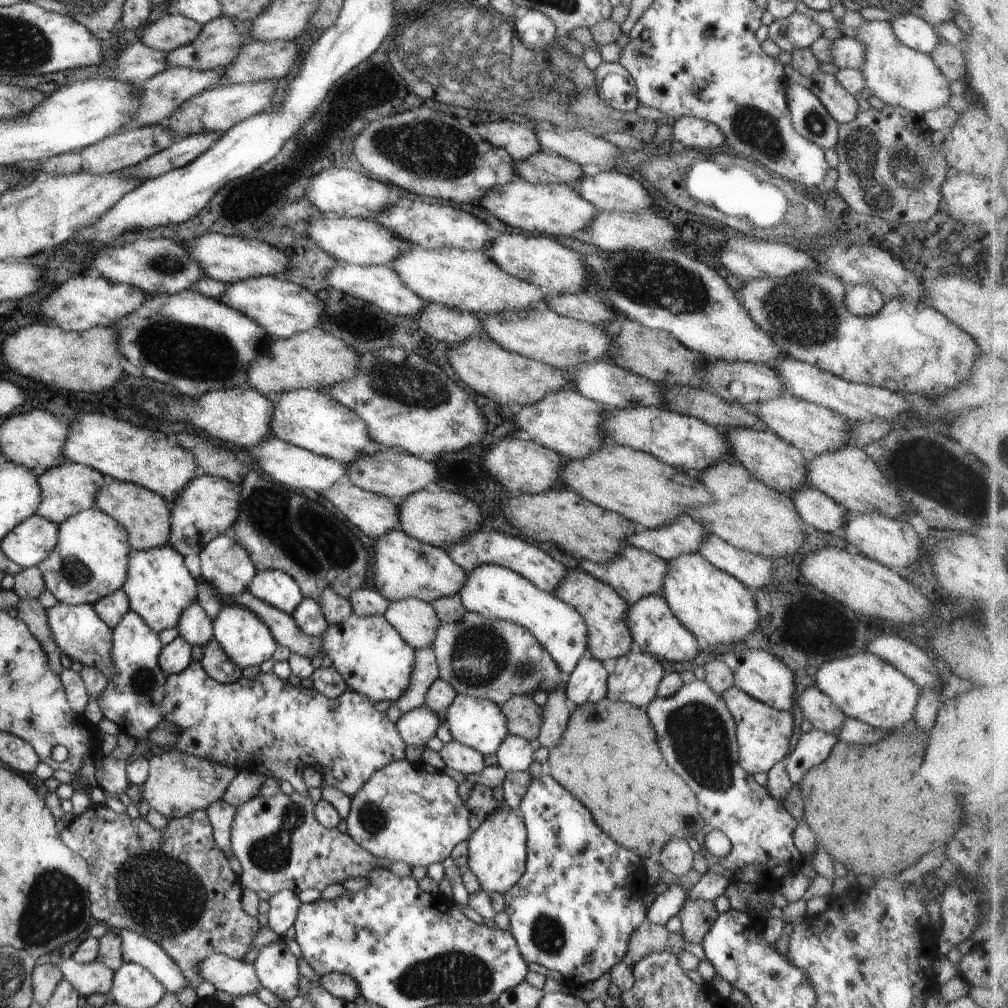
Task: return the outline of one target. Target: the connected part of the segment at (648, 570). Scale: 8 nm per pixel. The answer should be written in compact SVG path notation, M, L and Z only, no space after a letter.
M628 544L609 563L600 564L581 559L578 568L601 580L604 584L609 584L622 599L631 604L648 595L663 594L663 580L667 573L667 562L659 556L644 552Z

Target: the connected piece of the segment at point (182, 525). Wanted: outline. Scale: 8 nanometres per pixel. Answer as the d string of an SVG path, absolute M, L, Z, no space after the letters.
M200 473L192 479L181 492L176 503L169 503L171 508L172 548L183 556L196 556L213 538L230 530L241 514L241 492L237 484L225 478Z

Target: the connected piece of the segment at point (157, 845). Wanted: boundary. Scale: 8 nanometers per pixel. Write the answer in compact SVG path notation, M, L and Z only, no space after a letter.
M92 804L82 814L75 815L74 818L63 828L62 836L71 849L80 857L84 857L89 867L91 875L89 886L89 897L91 900L91 908L93 915L98 919L99 923L103 923L113 930L130 929L139 932L141 935L147 936L156 944L159 944L166 954L175 960L179 971L188 982L188 986L196 988L194 982L199 978L199 964L211 954L218 953L229 956L233 959L242 960L244 955L251 950L252 942L260 930L260 924L256 917L251 916L242 909L242 891L243 886L239 881L239 876L230 869L229 858L217 847L212 836L213 830L206 811L196 811L187 814L179 819L169 819L169 823L163 829L154 829L147 820L141 817L132 819L127 812L116 813L110 809L108 805Z

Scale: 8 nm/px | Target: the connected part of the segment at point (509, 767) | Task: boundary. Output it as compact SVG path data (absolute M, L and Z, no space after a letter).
M509 734L495 752L500 765L506 772L528 771L534 762L534 748L529 740Z

